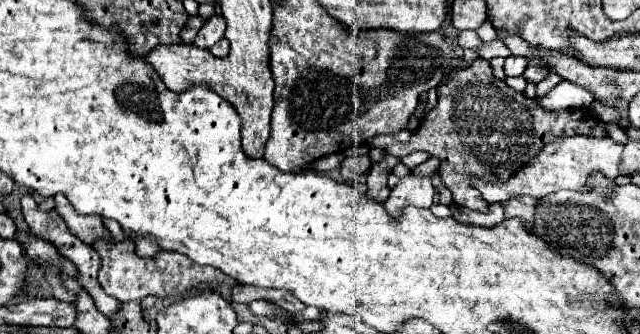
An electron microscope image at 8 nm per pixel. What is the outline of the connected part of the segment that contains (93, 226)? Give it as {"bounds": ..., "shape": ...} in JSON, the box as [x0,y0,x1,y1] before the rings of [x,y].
{"bounds":[54,194,114,244],"shape":[[[56,194],[54,196],[54,210],[58,214],[62,214],[62,218],[66,220],[70,232],[74,236],[78,236],[82,242],[86,244],[94,244],[96,240],[104,238],[108,242],[112,242],[114,238],[110,236],[110,232],[104,228],[102,224],[102,218],[96,218],[96,215],[80,215],[72,208],[72,204],[68,201],[68,198],[64,198],[64,194]]]}

